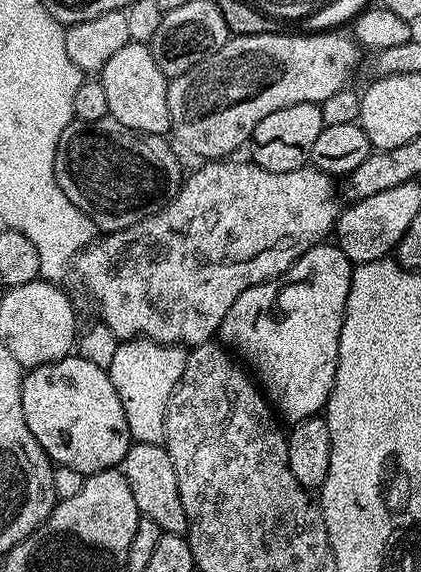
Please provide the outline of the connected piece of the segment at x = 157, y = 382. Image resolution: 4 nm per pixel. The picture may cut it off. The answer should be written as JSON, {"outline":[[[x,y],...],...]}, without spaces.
{"outline":[[[126,339],[118,343],[109,375],[120,403],[124,404],[124,415],[128,419],[129,433],[133,442],[163,444],[166,437],[168,399],[184,375],[187,350],[180,345],[158,345],[145,339]]]}

